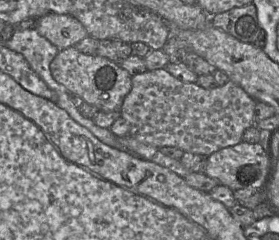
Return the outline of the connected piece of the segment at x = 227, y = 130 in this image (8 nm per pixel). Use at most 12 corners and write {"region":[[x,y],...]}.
{"region":[[162,68],[132,76],[130,135],[209,156],[256,125],[230,80],[205,89]]}

